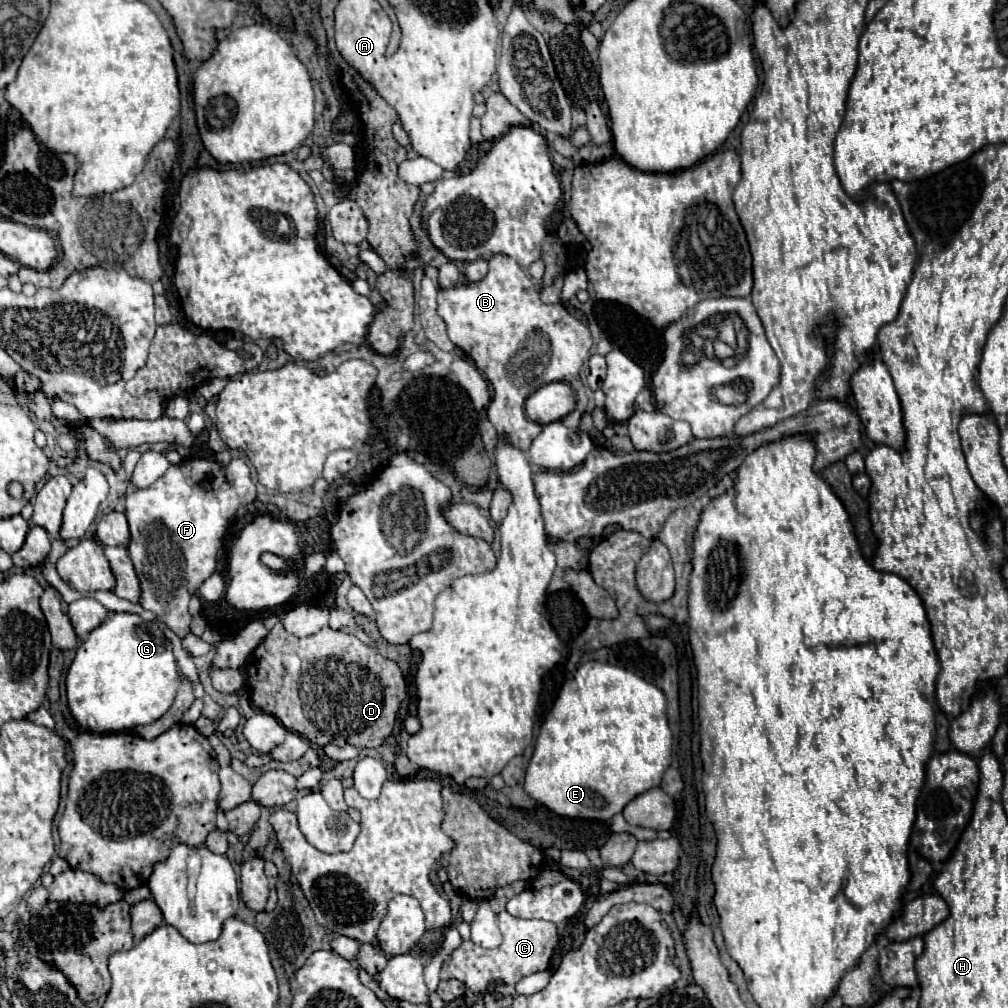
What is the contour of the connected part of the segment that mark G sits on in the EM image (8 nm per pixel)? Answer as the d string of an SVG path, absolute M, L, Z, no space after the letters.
M111 612L87 640L77 648L77 656L67 672L67 702L73 718L89 732L123 732L139 724L151 724L161 718L173 704L179 676L175 666L175 656L171 652L171 642L165 638L157 622L143 620L131 612Z

